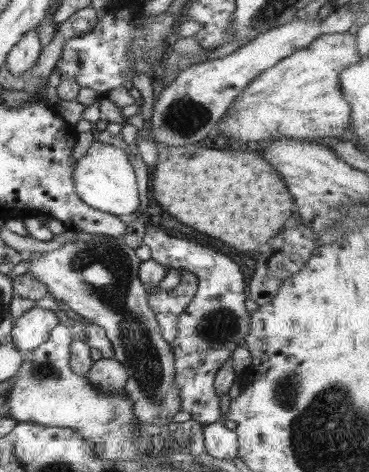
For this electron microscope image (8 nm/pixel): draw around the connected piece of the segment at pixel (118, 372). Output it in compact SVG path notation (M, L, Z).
M97 357L88 371L87 379L102 391L124 393L124 385L128 381L126 369L114 358Z

